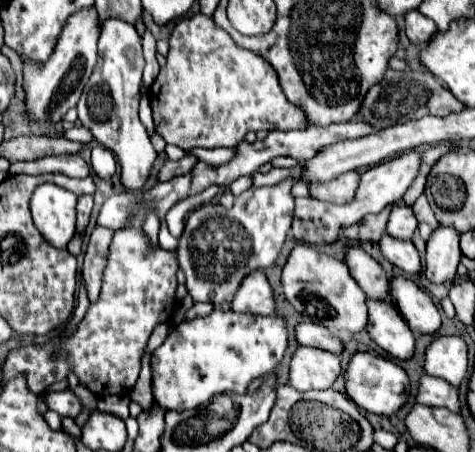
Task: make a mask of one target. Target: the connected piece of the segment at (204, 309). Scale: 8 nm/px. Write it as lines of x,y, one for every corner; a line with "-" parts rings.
195,303
187,313
185,313
185,319
195,319
199,315
209,315
213,311
213,305
211,303

